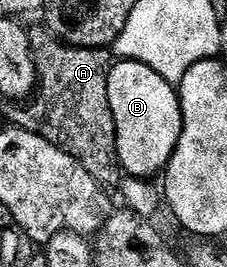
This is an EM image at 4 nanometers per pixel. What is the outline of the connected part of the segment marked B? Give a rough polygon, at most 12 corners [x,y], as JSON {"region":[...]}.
{"region":[[117,59],[108,97],[121,169],[163,173],[184,129],[177,89]]}

